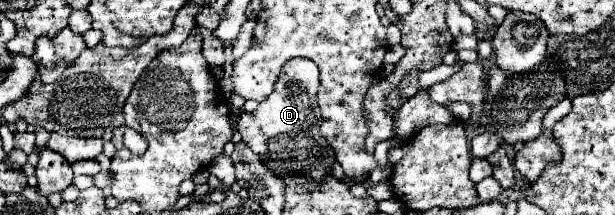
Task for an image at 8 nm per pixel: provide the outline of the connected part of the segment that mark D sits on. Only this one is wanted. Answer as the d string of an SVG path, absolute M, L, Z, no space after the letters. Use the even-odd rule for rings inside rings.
M300 57L288 61L266 101L262 101L256 111L244 113L236 123L236 131L240 133L242 141L248 143L254 153L260 153L264 163L278 177L288 173L304 173L312 179L330 175L330 167L336 157L320 137L320 113L316 101L316 91L320 85L318 81L316 63Z

